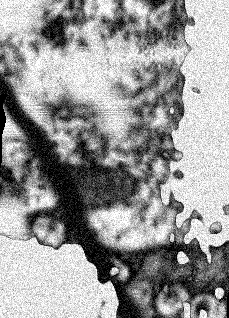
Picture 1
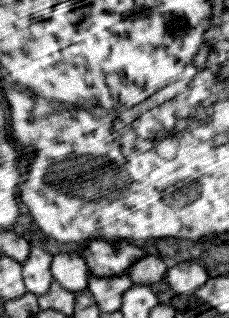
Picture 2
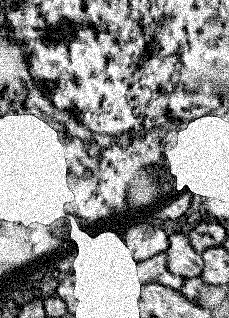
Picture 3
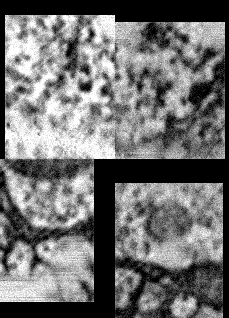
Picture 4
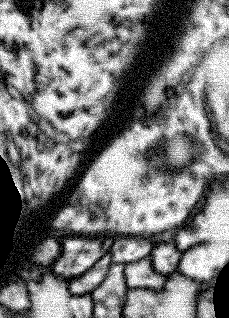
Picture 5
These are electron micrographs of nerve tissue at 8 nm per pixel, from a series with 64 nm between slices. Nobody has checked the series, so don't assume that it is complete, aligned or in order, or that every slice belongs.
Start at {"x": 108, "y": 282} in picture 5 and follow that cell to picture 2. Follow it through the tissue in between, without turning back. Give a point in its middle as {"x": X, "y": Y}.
{"x": 86, "y": 309}

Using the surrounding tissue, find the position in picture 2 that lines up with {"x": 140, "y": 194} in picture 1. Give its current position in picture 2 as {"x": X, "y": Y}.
{"x": 141, "y": 191}

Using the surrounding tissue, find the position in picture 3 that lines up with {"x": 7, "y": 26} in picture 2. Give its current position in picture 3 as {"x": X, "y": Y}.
{"x": 208, "y": 46}

